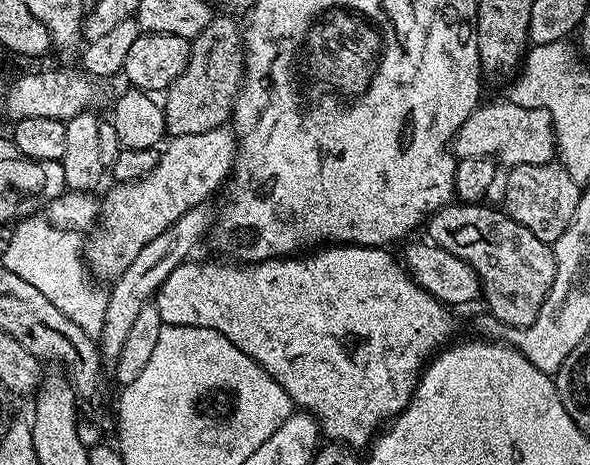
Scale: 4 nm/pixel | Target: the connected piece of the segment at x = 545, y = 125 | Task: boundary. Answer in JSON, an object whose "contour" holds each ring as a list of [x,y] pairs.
{"contour":[[[508,101],[487,103],[478,105],[471,117],[467,117],[467,121],[463,121],[463,125],[455,133],[451,151],[457,159],[483,157],[505,169],[554,162],[553,122],[542,107],[523,107]]]}

